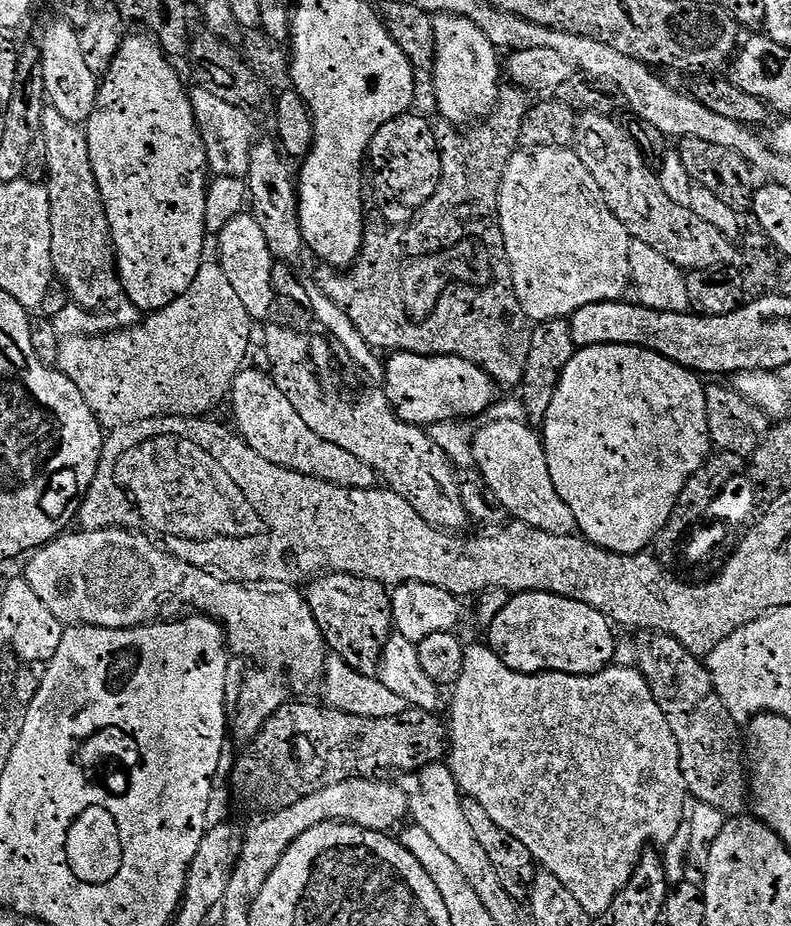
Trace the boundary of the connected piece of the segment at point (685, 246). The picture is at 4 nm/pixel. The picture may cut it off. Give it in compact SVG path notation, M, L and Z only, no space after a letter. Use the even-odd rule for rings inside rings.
M597 112L579 113L575 117L572 144L582 166L586 166L590 178L596 183L600 199L612 211L614 218L618 218L618 222L622 226L626 226L629 237L637 244L650 246L650 250L656 250L658 254L662 254L662 258L674 262L674 266L685 270L697 272L707 268L723 269L728 266L724 264L728 263L731 265L737 259L738 252L735 247L732 249L731 242L733 241L730 236L715 229L714 226L708 225L702 218L698 218L690 207L670 202L663 193L657 173L648 169L648 164L644 161L639 146L614 121L612 116L603 116Z

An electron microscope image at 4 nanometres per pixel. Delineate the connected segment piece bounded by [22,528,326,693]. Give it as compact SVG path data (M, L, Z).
M94 528L91 530L75 531L61 534L55 540L50 541L49 544L45 544L43 548L37 548L35 552L27 557L26 563L28 565L25 566L24 572L22 572L22 579L30 586L30 590L34 590L34 594L42 600L42 606L46 606L46 610L50 610L50 614L54 614L54 618L58 618L60 624L75 626L77 628L81 628L82 626L94 626L95 628L140 628L144 624L153 622L171 622L183 617L185 613L191 610L193 613L209 616L211 620L215 620L223 628L226 647L233 657L241 657L249 662L255 662L257 665L267 666L272 670L279 670L286 677L287 683L290 685L293 693L295 691L304 692L311 684L319 685L321 683L326 661L325 642L322 634L319 632L318 624L315 622L313 614L311 614L310 606L299 591L265 590L263 587L249 586L231 578L221 578L215 571L209 570L207 572L207 567L193 564L187 559L173 554L171 551L169 551L170 553L163 552L158 545L151 544L151 542L156 542L153 542L147 535L141 534L136 530L129 530L127 528Z

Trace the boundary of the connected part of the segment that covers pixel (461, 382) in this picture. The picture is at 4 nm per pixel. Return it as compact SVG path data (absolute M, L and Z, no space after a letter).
M393 352L387 358L382 391L388 397L397 418L407 424L431 426L457 418L483 417L498 399L498 388L492 377L472 360L464 360L461 356L419 356L413 352Z

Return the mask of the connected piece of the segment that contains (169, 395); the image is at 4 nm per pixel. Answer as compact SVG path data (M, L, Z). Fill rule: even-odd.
M201 263L198 274L194 278L194 282L190 282L190 290L186 290L186 294L182 294L177 300L170 302L170 306L159 308L156 312L145 315L140 323L132 328L100 336L74 336L65 339L61 343L55 367L59 368L62 374L66 374L66 378L70 378L70 382L74 382L74 386L78 386L78 390L82 390L82 398L86 398L86 406L90 406L90 410L94 410L101 428L111 430L118 426L130 426L134 422L142 422L146 418L158 418L159 416L204 418L209 414L215 413L212 411L220 403L223 402L224 404L229 399L232 383L246 364L244 359L247 358L248 347L252 344L254 321L251 314L242 306L242 302L238 299L238 294L234 294L234 286L230 286L230 282L226 279L226 274L222 274L219 263L208 263Z

